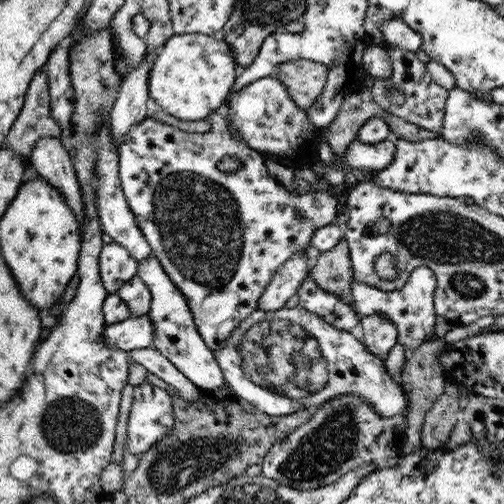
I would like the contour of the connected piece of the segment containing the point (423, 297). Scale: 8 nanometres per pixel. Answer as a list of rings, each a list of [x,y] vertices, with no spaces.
[[[425,266],[415,268],[406,284],[400,290],[383,291],[372,285],[364,284],[353,280],[352,288],[354,297],[354,310],[360,317],[367,317],[371,314],[381,314],[387,316],[397,328],[397,343],[406,346],[405,358],[410,358],[410,354],[417,349],[419,344],[426,342],[426,339],[434,335],[434,323],[437,314],[434,306],[434,293],[437,285],[434,272]]]

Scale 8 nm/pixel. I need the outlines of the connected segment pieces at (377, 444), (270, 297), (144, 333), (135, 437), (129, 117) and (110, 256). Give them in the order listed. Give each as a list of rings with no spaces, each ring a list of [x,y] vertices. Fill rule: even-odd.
[[[356,394],[324,402],[310,422],[274,443],[264,457],[261,474],[282,486],[306,491],[328,486],[367,462],[373,462],[379,470],[393,469],[403,456],[409,426],[400,415],[390,418],[378,415],[372,405],[362,402]]]
[[[308,248],[289,258],[274,276],[270,284],[264,289],[259,300],[259,309],[264,312],[279,311],[285,307],[285,302],[297,294],[302,281],[309,274],[311,268],[307,263],[306,252]]]
[[[147,314],[130,316],[122,322],[107,325],[103,332],[103,338],[114,348],[130,353],[130,351],[151,346],[154,327]]]
[[[144,382],[140,386],[134,387],[134,401],[129,412],[128,430],[126,438],[126,448],[132,454],[140,456],[155,442],[164,439],[175,427],[175,415],[173,408],[173,399],[164,391],[152,384]]]
[[[145,55],[136,68],[122,77],[115,103],[109,110],[109,126],[115,145],[120,147],[132,126],[142,122],[152,109],[148,80],[152,55]]]
[[[118,242],[104,244],[99,256],[99,271],[107,294],[117,294],[123,284],[136,276],[137,265],[138,262]]]

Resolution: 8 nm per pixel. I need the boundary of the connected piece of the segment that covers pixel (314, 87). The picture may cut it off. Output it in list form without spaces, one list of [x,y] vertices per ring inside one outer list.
[[[290,59],[281,62],[273,76],[283,82],[290,98],[306,110],[321,95],[328,72],[329,69],[322,63]]]

